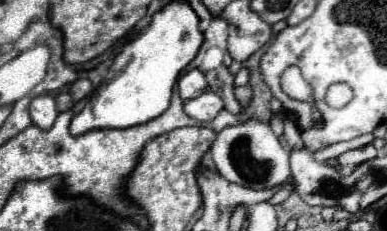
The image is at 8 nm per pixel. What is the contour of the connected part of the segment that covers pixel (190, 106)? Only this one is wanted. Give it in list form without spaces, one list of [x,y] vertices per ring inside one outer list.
[[[204,92],[198,98],[192,98],[192,100],[184,102],[184,112],[198,122],[214,120],[222,108],[224,108],[222,98],[214,92]]]

